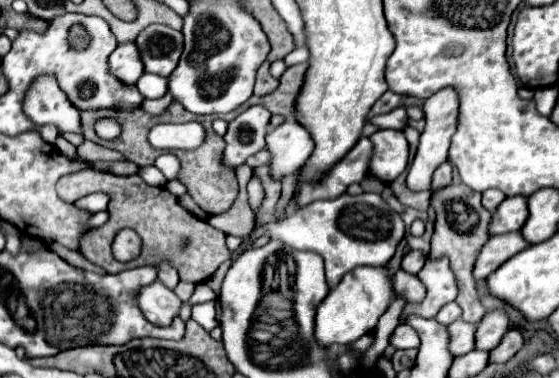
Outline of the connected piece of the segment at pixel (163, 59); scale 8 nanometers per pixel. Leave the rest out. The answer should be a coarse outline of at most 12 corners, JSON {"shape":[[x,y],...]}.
{"shape":[[150,24],[136,44],[146,72],[168,78],[182,32]]}

